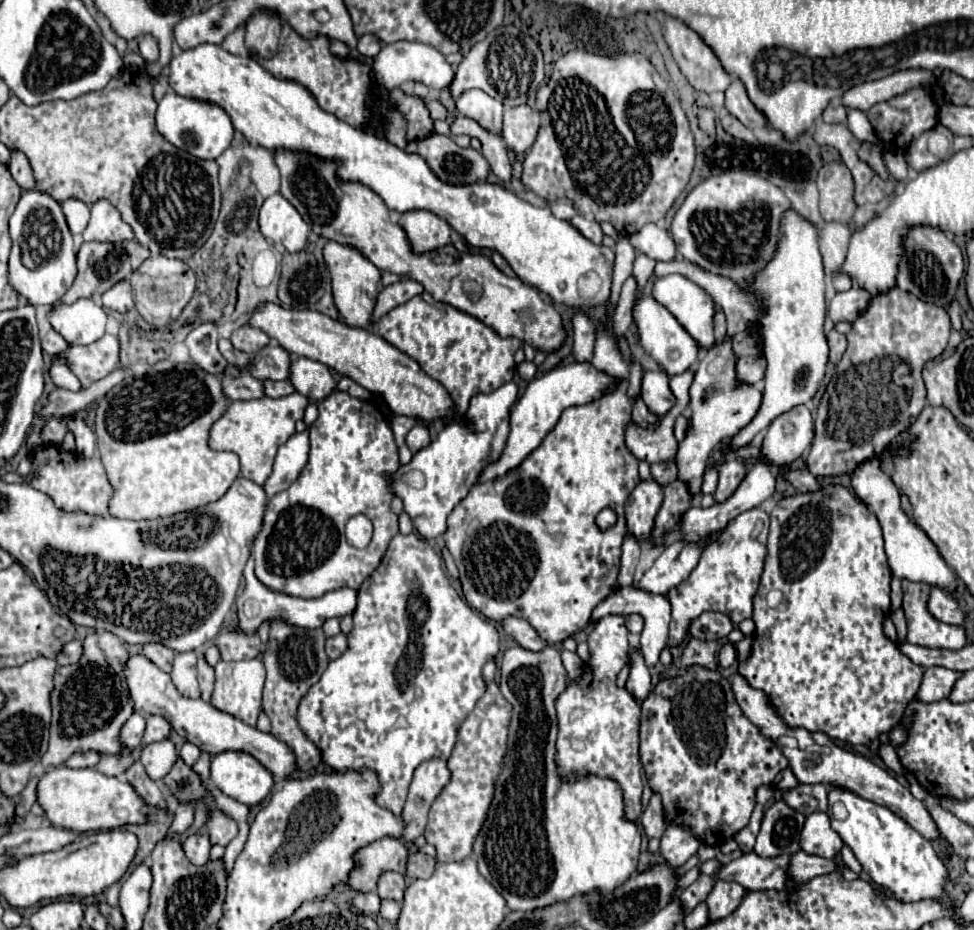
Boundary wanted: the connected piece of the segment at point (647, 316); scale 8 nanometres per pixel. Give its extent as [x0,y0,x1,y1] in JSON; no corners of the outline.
[634,297,700,375]

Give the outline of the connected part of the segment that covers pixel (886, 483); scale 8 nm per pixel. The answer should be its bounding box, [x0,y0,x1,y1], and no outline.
[852,459,956,591]

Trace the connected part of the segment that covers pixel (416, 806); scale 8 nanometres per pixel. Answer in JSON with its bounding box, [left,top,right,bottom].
[402,759,452,843]

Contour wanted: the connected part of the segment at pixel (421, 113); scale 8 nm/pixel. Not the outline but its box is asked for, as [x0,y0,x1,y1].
[390,89,434,141]

